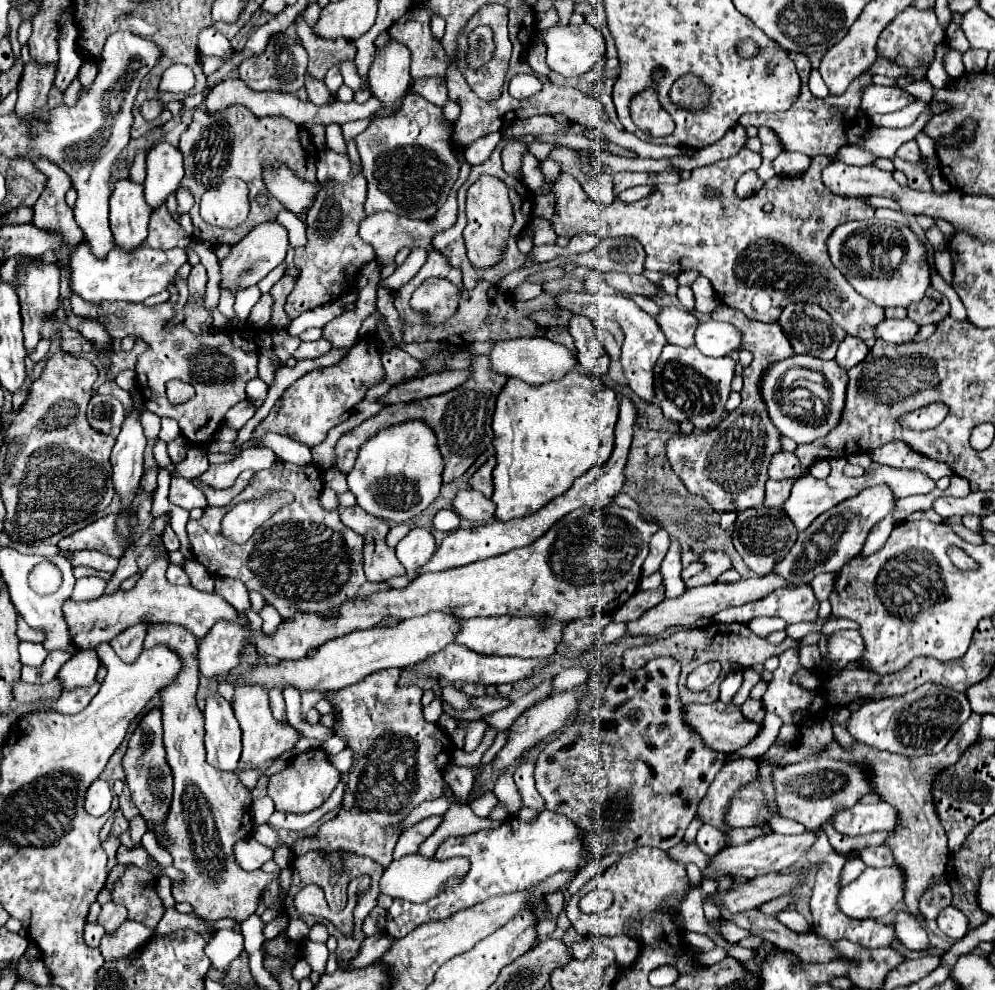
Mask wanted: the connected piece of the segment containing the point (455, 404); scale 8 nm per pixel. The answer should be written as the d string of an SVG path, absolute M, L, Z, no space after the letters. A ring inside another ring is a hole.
M484 354L474 356L472 362L470 362L470 376L464 384L460 384L460 388L454 388L452 392L438 394L438 396L432 396L432 398L408 402L408 404L384 406L376 416L362 422L352 432L344 434L336 444L336 468L340 472L348 474L354 468L360 446L368 438L378 434L380 430L408 422L408 420L424 420L424 422L428 422L428 426L436 434L438 450L440 450L440 456L444 460L442 482L448 484L448 482L460 478L476 462L476 458L480 454L484 454L484 450L492 444L492 440L494 440L492 414L494 414L496 396L498 396L498 392L502 390L504 384L506 384L506 376L500 376L500 374L494 374L494 372L488 370L488 356L484 356Z

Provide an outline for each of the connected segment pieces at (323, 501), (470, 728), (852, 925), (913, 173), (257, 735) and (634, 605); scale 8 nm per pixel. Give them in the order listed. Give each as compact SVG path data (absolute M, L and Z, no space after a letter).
M324 488L322 494L320 494L320 506L322 506L324 510L336 510L336 508L338 508L336 492L332 492L330 488Z
M482 720L478 722L458 722L462 728L466 728L466 740L464 740L464 752L474 752L478 748L478 744L482 742L482 736L484 736L484 730L486 730L486 724Z
M824 830L816 832L816 840L814 844L808 848L806 858L812 866L816 866L816 884L814 884L814 892L810 898L810 912L814 918L814 928L816 934L820 934L822 938L826 938L830 944L834 944L836 940L850 940L850 942L858 942L864 948L880 948L880 946L888 946L896 936L894 936L894 928L890 924L878 924L876 920L852 920L846 914L840 912L840 908L836 906L836 896L840 892L840 872L842 866L846 862L844 856L840 856L838 852L834 852L834 848L830 846Z
M894 156L892 162L894 162L894 166L896 166L900 172L906 174L906 178L908 178L908 186L910 186L912 190L922 192L933 190L932 184L930 184L930 178L928 178L928 174L924 172L922 166L918 166L918 164L908 164L908 162L900 160L898 156Z
M236 686L234 688L234 714L236 720L240 722L242 728L242 758L240 762L248 764L248 766L262 766L264 762L268 762L270 758L290 750L296 742L298 742L298 734L290 724L278 724L270 712L268 706L268 692L264 692L264 688L260 686Z
M656 588L656 590L638 590L636 594L632 594L632 598L628 602L624 602L614 614L612 620L614 622L630 622L630 620L638 620L646 610L654 608L658 602L664 600L664 588Z

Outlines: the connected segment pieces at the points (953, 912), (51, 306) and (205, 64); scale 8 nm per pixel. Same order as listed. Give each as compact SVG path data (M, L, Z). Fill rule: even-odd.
M954 906L944 908L942 914L936 918L936 922L938 922L938 928L952 940L960 940L968 932L966 916L960 910L956 910Z
M26 264L24 268L20 268L18 274L18 298L20 298L20 306L22 306L22 332L24 332L24 348L28 352L32 352L38 342L42 340L42 332L40 326L48 320L54 318L56 310L60 308L60 270L56 264Z
M200 56L200 66L202 66L204 74L210 76L210 74L216 72L228 58L230 58L230 56L226 56L226 58L208 58L208 56Z

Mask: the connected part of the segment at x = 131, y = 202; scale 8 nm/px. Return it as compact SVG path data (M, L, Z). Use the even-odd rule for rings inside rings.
M128 178L114 184L110 196L110 228L120 248L134 250L146 240L150 214L152 210L144 202L142 184Z

